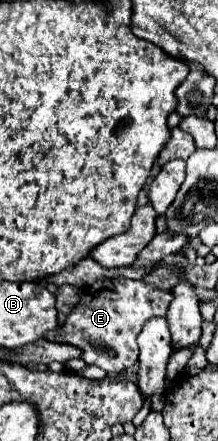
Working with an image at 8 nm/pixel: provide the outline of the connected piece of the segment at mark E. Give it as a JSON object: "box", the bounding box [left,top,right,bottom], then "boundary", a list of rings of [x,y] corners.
{"box":[44,278,170,376],"boundary":[[[114,278],[112,288],[96,288],[90,292],[84,290],[82,300],[68,314],[64,326],[48,332],[44,338],[82,348],[82,360],[86,364],[102,368],[108,376],[116,376],[138,360],[136,336],[140,334],[146,320],[154,316],[166,316],[170,300],[170,290],[154,288],[142,280]]]}

